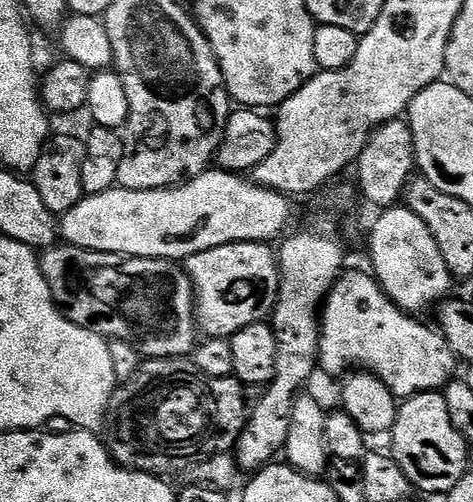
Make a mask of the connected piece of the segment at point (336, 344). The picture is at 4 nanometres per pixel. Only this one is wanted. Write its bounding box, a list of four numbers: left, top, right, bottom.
[318,270,456,400]

